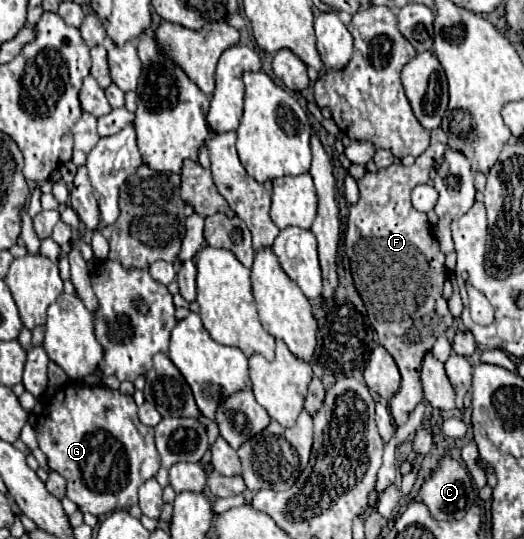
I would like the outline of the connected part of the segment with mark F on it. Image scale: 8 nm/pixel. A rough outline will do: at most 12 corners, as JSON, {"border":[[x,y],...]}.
{"border":[[446,133],[406,167],[358,181],[346,255],[402,387],[394,425],[424,399],[420,365],[452,325],[444,255],[410,191]]}

